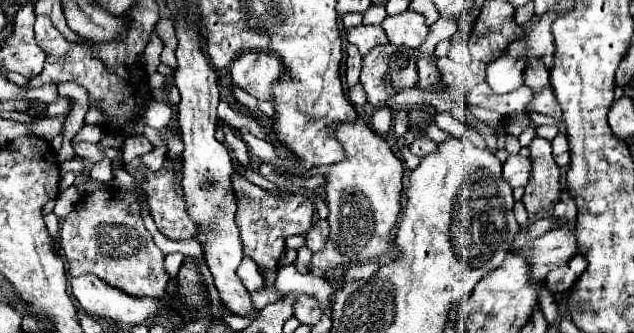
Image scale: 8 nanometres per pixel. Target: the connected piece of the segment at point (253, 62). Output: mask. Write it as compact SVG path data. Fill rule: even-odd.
M265 52L239 54L231 64L231 82L259 100L275 100L273 84L285 76L285 64Z

